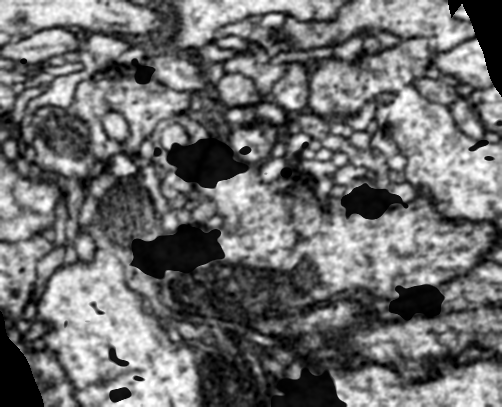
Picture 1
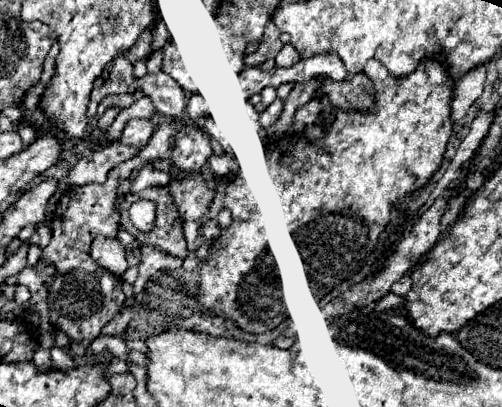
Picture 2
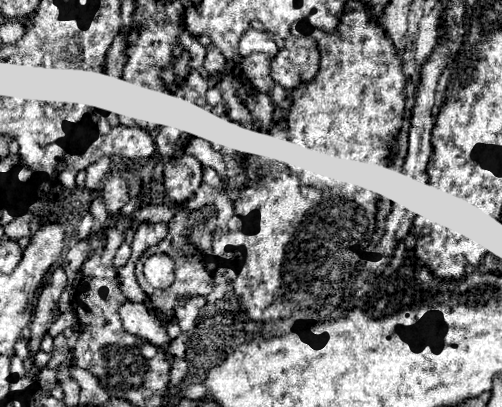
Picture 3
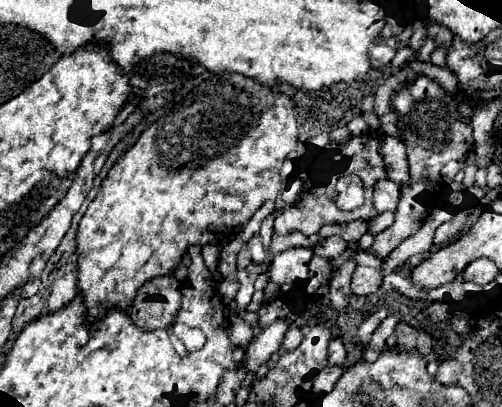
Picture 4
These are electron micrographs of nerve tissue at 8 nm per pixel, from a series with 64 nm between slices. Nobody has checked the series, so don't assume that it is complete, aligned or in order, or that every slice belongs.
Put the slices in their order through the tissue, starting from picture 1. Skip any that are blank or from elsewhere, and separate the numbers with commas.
1, 2, 3, 4

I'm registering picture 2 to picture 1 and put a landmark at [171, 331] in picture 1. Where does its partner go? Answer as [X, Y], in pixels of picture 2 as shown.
[280, 344]

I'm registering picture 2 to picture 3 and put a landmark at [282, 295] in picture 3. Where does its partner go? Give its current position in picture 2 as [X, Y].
[235, 300]

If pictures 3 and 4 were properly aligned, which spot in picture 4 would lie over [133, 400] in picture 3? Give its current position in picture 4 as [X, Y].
[430, 84]

